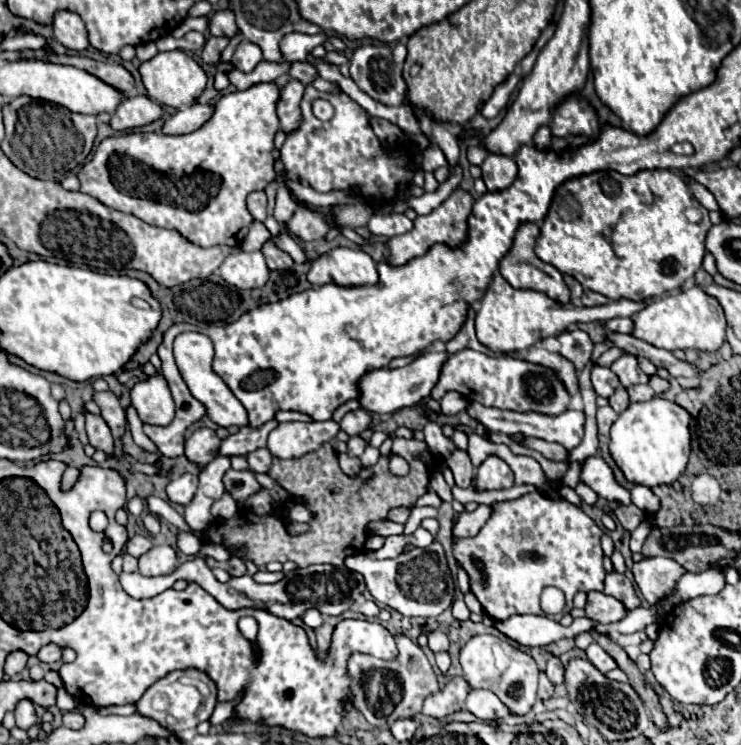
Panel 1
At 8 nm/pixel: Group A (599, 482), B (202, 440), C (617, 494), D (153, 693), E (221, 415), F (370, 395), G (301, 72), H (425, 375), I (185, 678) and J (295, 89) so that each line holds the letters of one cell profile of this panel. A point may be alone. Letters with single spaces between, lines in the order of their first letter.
A C
B
D I
E
F H
G
J

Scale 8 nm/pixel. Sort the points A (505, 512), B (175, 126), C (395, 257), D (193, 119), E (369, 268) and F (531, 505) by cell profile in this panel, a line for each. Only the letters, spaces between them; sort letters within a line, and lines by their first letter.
A F
B D
C
E

